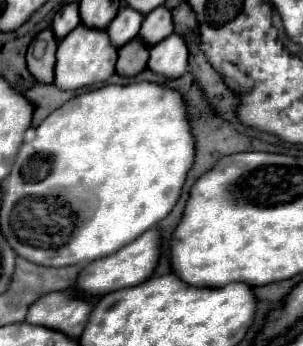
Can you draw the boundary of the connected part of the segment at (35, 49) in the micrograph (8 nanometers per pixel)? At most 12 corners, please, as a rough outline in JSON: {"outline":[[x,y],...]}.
{"outline":[[52,29],[38,33],[26,53],[38,83],[52,83],[58,47]]}

